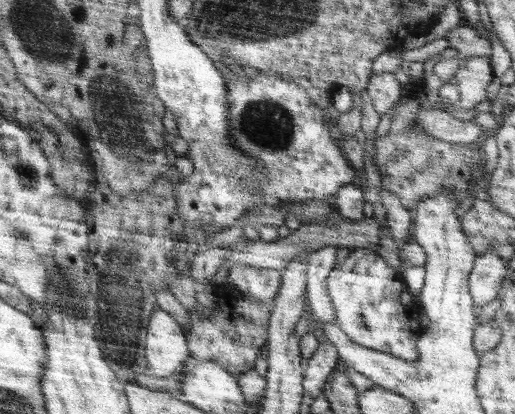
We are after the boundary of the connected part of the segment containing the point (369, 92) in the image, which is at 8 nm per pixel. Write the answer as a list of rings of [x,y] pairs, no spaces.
[[[394,73],[372,75],[369,85],[365,89],[367,97],[380,115],[387,113],[393,105],[400,101],[401,83],[397,81]]]

